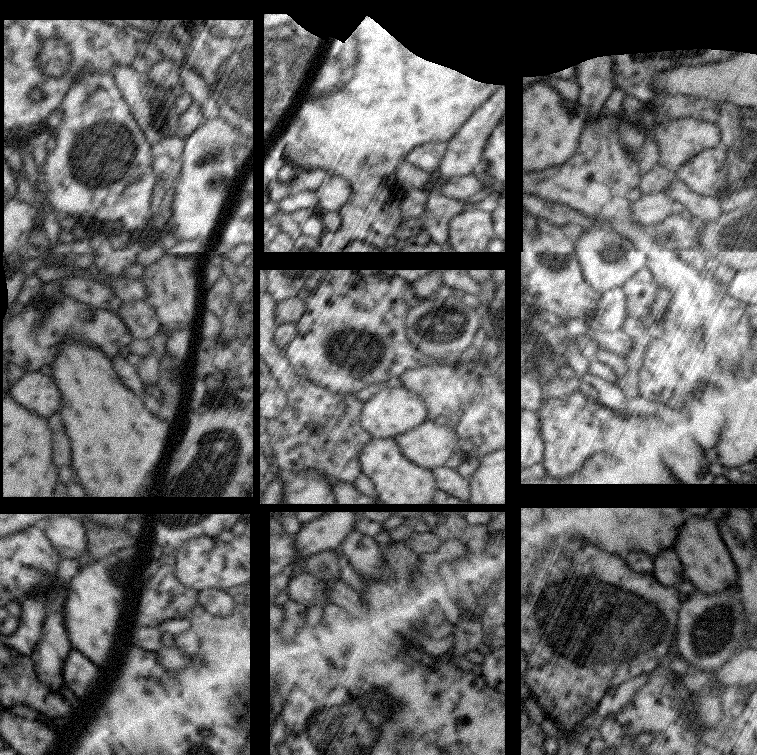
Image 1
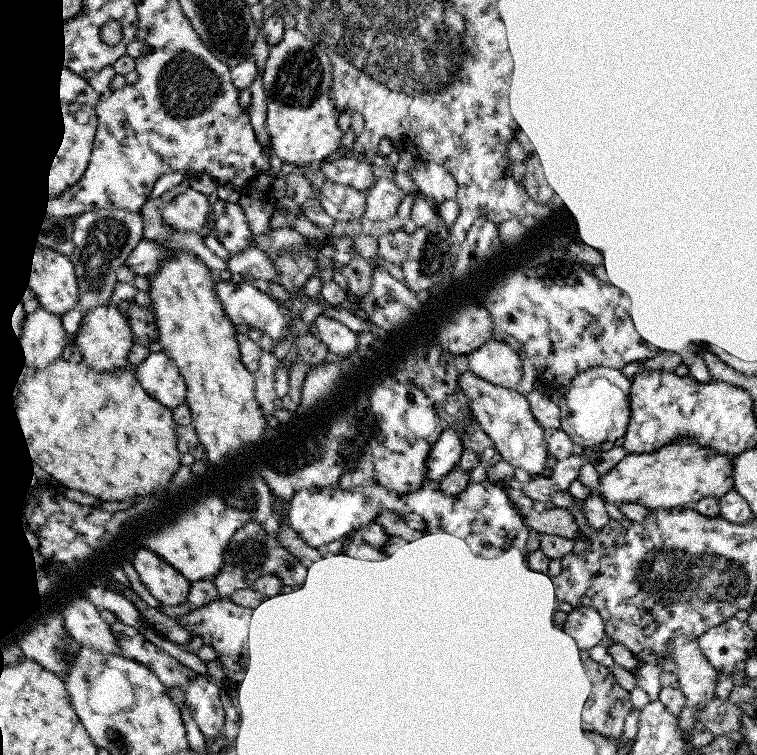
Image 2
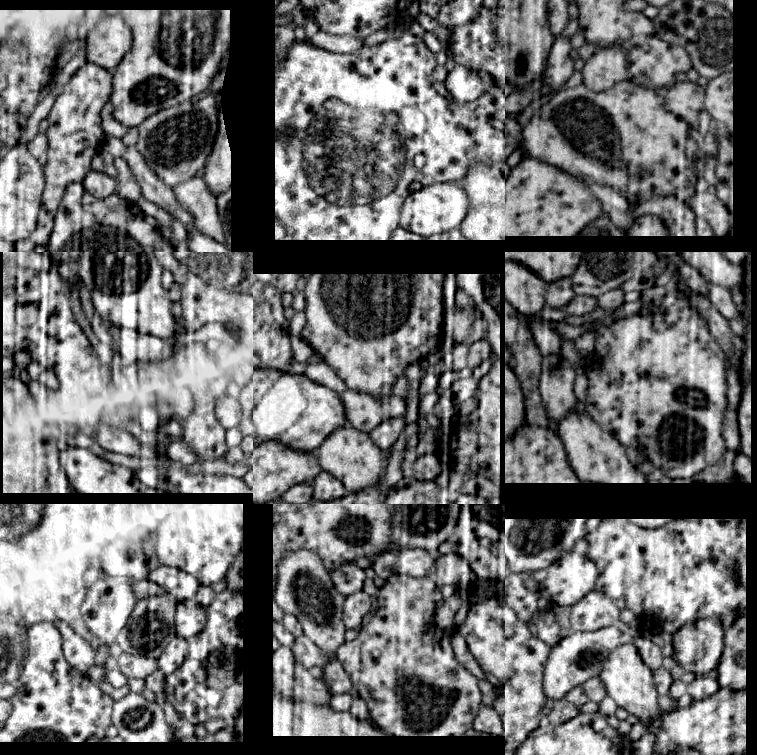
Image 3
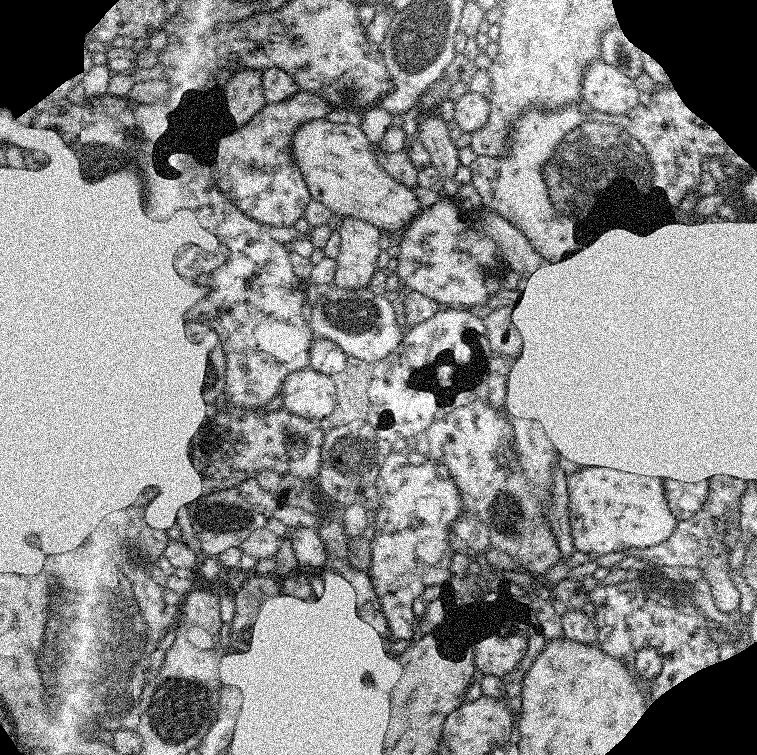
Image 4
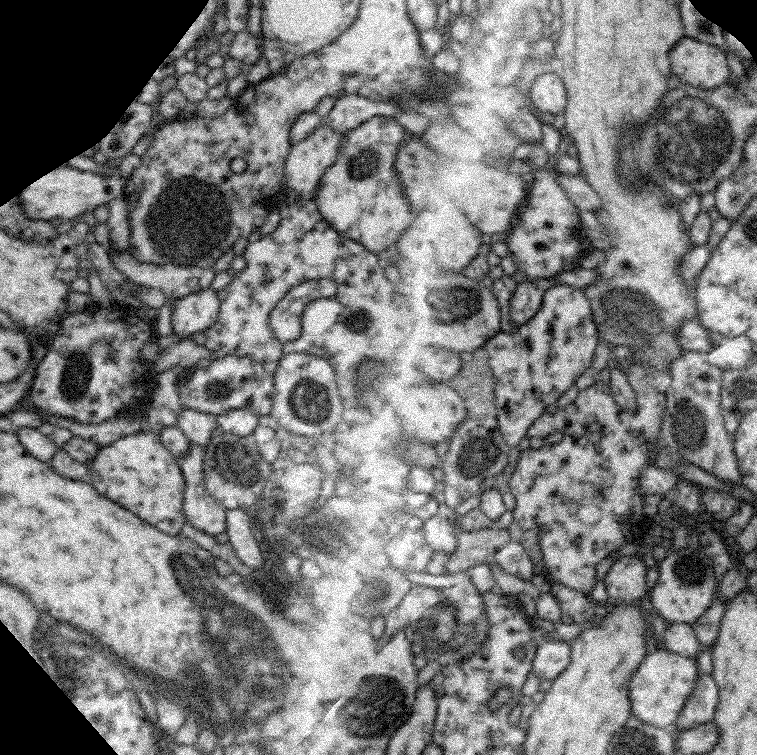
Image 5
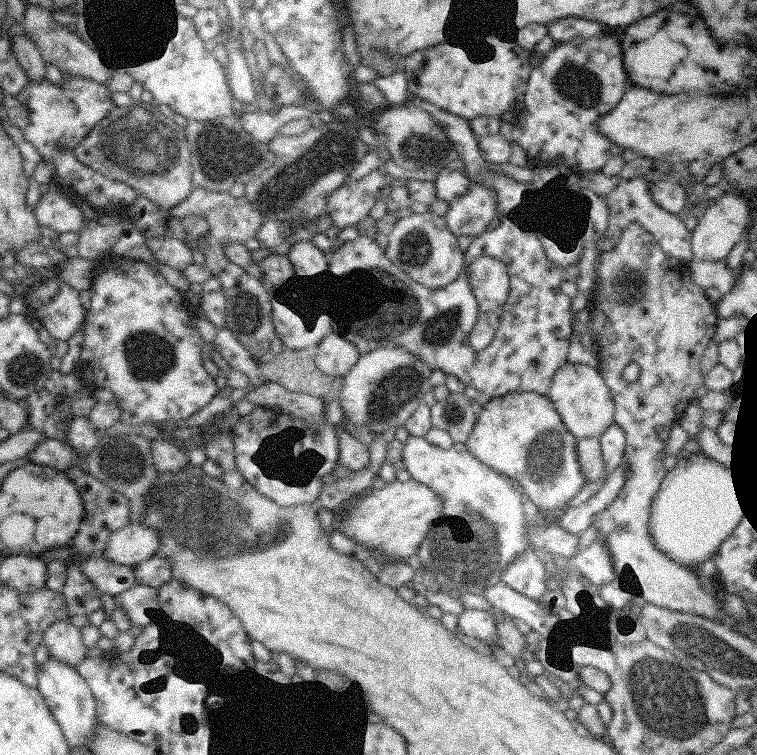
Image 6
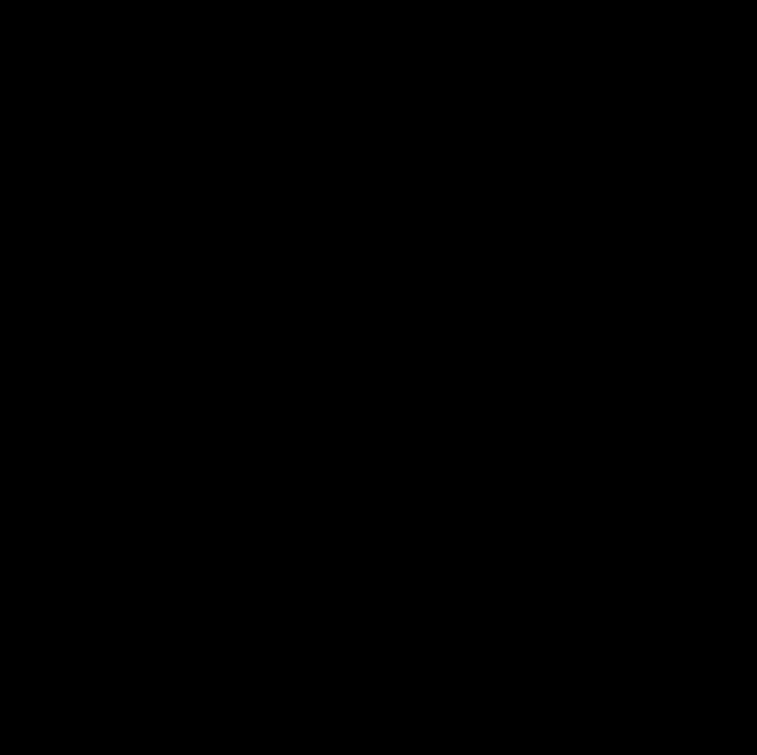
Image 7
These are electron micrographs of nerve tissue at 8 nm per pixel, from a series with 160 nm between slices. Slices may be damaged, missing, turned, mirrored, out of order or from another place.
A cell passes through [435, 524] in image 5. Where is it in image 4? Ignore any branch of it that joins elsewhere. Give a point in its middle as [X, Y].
[311, 554]

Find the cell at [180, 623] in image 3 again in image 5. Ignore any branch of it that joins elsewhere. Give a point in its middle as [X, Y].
[200, 429]

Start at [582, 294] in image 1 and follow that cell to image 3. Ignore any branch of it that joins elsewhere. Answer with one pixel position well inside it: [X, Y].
[211, 685]

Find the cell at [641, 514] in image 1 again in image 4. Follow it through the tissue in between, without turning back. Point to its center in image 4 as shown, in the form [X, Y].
[341, 168]

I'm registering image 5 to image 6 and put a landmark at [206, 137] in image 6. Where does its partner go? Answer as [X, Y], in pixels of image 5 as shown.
[368, 615]

